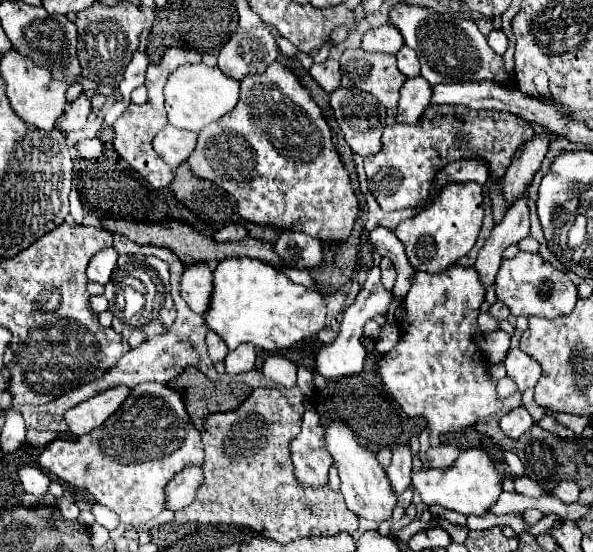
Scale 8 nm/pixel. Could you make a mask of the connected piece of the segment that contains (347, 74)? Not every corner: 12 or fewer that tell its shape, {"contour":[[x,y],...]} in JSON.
{"contour":[[348,48],[344,88],[364,90],[396,108],[406,76],[394,56]]}

